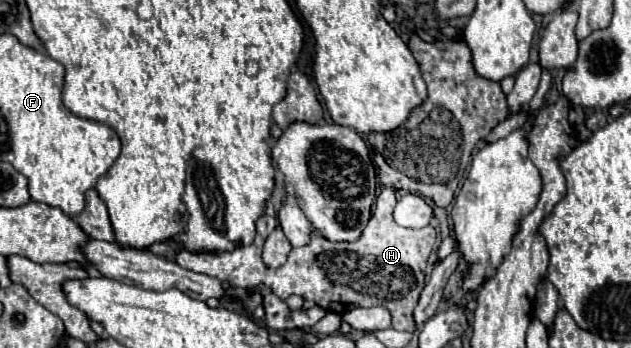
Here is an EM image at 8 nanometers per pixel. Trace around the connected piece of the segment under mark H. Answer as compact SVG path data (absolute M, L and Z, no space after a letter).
M385 186L375 200L369 224L357 242L329 242L315 232L311 236L311 244L293 248L289 254L289 262L275 270L267 268L261 257L265 240L277 223L276 218L271 216L261 216L257 220L257 236L251 246L239 246L233 252L191 254L187 250L177 250L173 242L153 244L149 250L169 260L175 260L187 270L227 280L235 288L251 288L263 284L271 288L281 300L297 294L303 300L313 300L323 310L331 310L337 314L357 306L387 306L393 314L395 324L395 320L413 320L413 308L425 286L427 260L435 246L433 226L427 226L423 230L407 230L395 224L395 202L397 190Z

